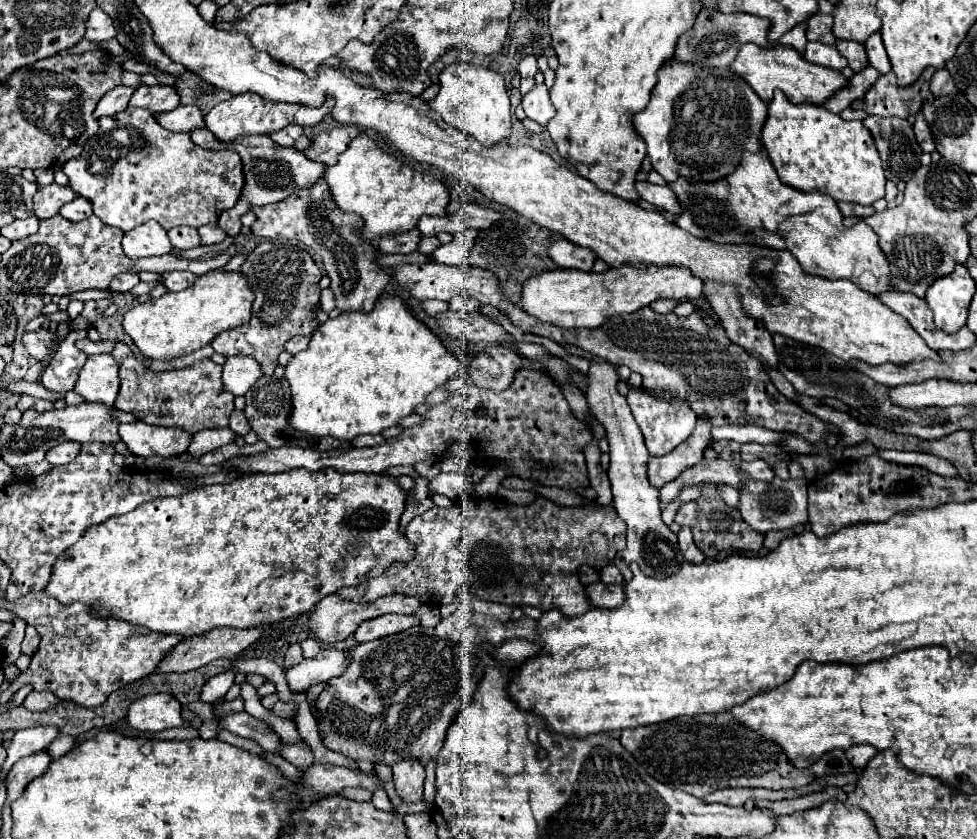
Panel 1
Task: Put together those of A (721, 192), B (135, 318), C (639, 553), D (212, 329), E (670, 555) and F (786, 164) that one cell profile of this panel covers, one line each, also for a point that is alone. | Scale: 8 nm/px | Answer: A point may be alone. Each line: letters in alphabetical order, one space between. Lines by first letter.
A
B D
C E
F

